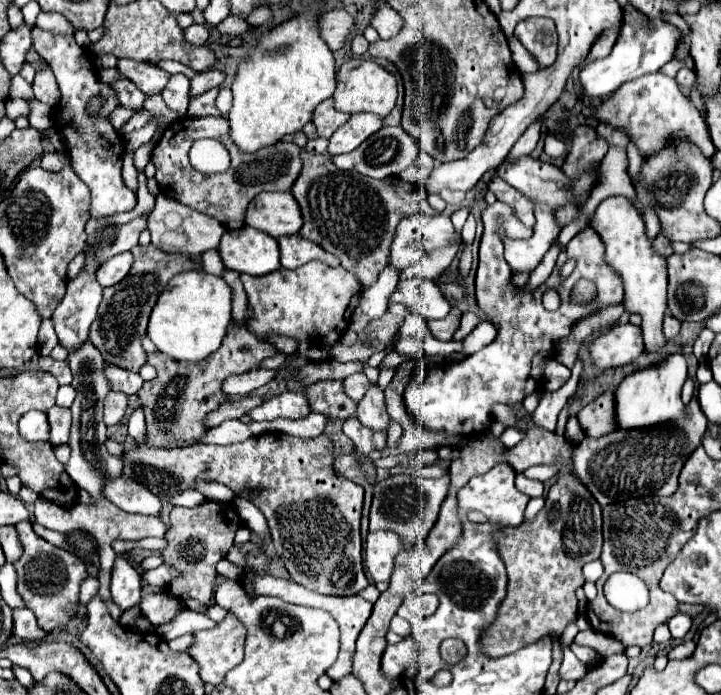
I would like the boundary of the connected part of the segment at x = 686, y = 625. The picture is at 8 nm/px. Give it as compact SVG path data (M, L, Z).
M679 613L679 615L675 615L675 617L671 617L669 619L669 629L671 629L671 635L675 637L675 639L683 639L685 635L687 635L687 631L691 629L691 617L689 615L683 615L683 613Z

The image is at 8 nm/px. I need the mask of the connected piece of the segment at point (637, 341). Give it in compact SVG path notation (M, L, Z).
M625 323L613 325L605 335L595 339L591 345L591 357L597 373L601 373L605 369L635 361L643 353L643 349L641 327Z

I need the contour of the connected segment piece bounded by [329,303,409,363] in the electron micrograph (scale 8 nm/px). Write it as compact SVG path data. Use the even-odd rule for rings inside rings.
M391 303L383 317L371 321L363 331L357 333L357 341L353 345L337 343L333 345L333 351L329 353L331 359L347 363L347 361L367 361L373 353L383 351L391 337L399 331L403 319L409 315L409 309L401 303Z

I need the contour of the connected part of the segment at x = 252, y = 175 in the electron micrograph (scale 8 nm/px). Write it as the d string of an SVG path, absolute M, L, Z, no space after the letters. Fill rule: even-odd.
M183 117L169 125L159 139L151 161L157 167L157 183L165 197L171 197L187 207L193 207L205 215L215 217L225 229L241 229L245 225L245 209L249 201L261 191L289 191L301 173L301 149L293 141L277 141L269 149L257 153L245 153L233 145L229 137L229 121L223 117ZM211 137L225 143L231 155L231 167L225 173L203 175L189 165L189 149L193 141Z

